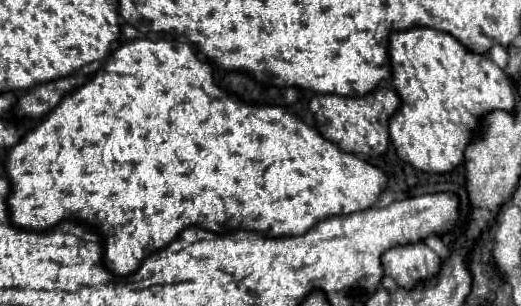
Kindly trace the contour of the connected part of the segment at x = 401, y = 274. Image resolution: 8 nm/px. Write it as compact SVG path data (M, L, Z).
M408 243L388 249L382 255L384 273L400 287L412 289L418 281L430 279L440 271L440 257L426 243Z

